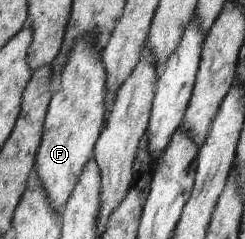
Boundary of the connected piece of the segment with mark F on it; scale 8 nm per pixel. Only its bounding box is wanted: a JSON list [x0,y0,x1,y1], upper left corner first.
[34,36,104,214]

